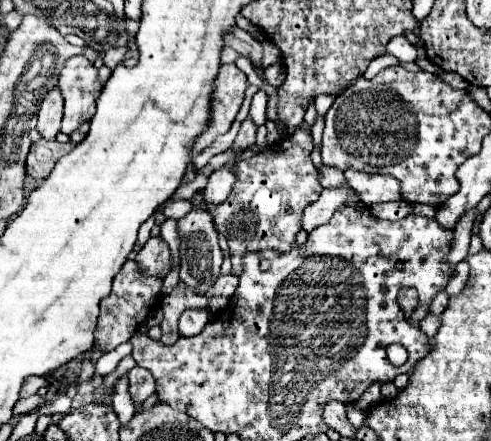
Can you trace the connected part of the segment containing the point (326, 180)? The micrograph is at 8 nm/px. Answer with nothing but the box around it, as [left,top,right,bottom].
[320,167,346,187]

